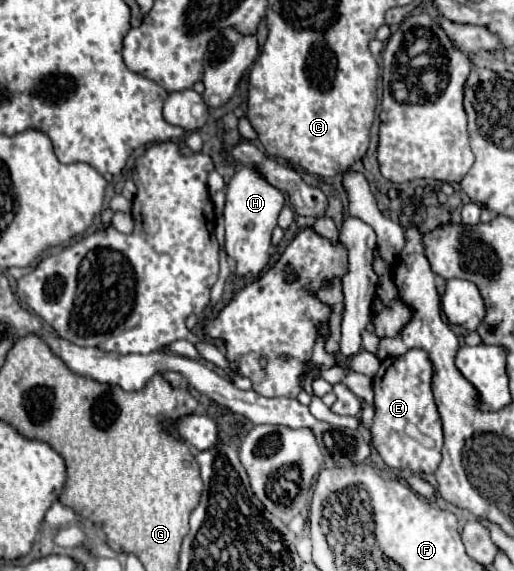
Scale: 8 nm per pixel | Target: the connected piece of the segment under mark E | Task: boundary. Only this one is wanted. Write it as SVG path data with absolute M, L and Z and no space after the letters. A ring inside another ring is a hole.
M413 348L397 358L383 360L379 372L373 376L375 416L369 428L371 446L379 452L389 468L409 470L413 474L433 474L441 462L443 430L431 382L433 362L421 348Z

